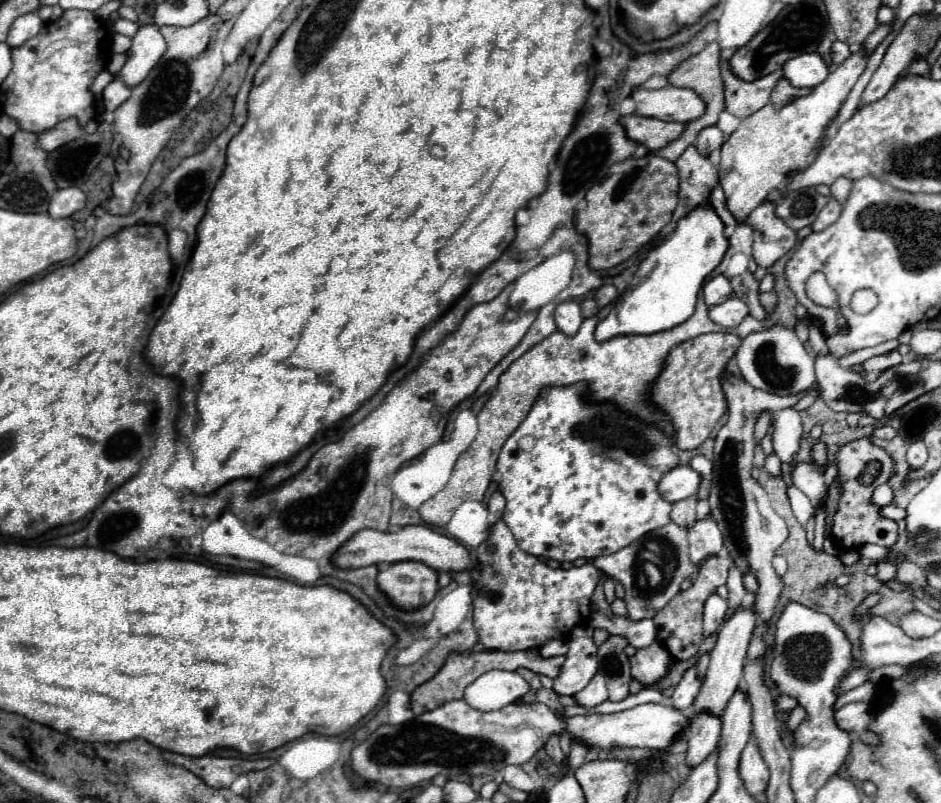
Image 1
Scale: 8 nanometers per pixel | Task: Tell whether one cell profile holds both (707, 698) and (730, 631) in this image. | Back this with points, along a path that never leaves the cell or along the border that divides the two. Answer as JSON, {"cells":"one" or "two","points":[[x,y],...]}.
{"cells":"one","points":[[719,666]]}

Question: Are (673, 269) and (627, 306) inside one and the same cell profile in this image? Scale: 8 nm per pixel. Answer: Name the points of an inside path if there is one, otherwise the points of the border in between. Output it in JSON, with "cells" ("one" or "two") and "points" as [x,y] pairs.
{"cells":"one","points":[[673,270]]}

